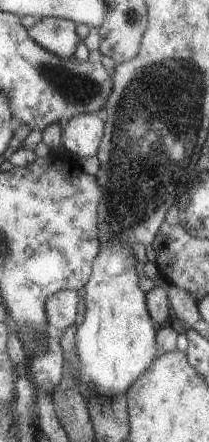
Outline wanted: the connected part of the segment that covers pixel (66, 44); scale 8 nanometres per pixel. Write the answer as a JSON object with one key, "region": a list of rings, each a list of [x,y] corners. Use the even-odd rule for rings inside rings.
{"region":[[[46,16],[40,18],[36,24],[32,25],[32,27],[28,29],[28,33],[35,38],[36,43],[44,46],[44,49],[55,53],[58,57],[72,59],[74,58],[74,53],[76,53],[76,47],[78,47],[78,43],[80,43],[81,40],[80,37],[78,37],[76,27],[78,27],[78,24],[75,21]]]}

